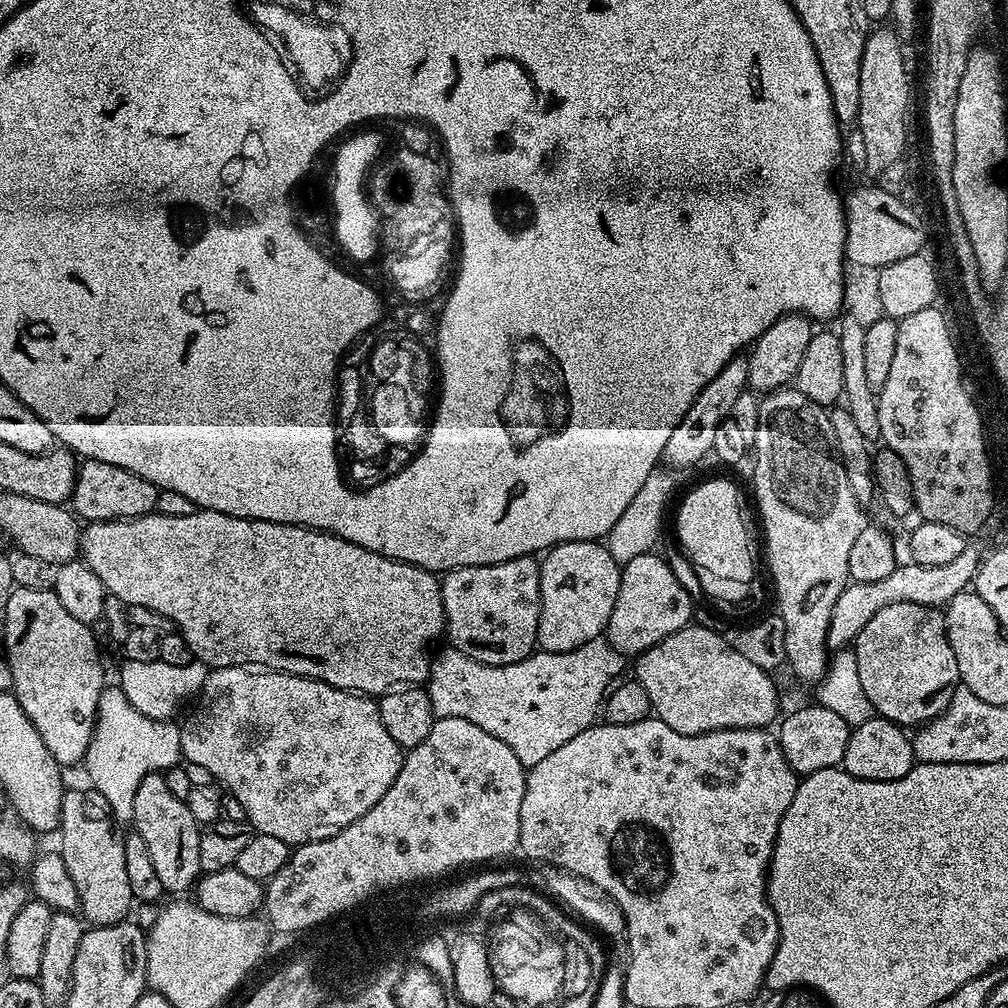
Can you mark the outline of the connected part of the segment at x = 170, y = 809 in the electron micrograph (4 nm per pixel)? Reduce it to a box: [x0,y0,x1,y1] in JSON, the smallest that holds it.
[131,772,202,894]

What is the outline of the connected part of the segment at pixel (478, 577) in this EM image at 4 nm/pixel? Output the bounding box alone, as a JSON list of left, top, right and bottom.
[440,555,540,666]

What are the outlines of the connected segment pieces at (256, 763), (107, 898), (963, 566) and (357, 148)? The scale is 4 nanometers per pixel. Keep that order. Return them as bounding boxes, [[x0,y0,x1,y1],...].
[[180,666,405,846],[58,787,134,926],[828,546,982,650],[330,128,376,260]]

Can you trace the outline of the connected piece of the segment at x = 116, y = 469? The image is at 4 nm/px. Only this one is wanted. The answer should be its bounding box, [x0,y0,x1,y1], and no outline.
[70,460,161,521]

